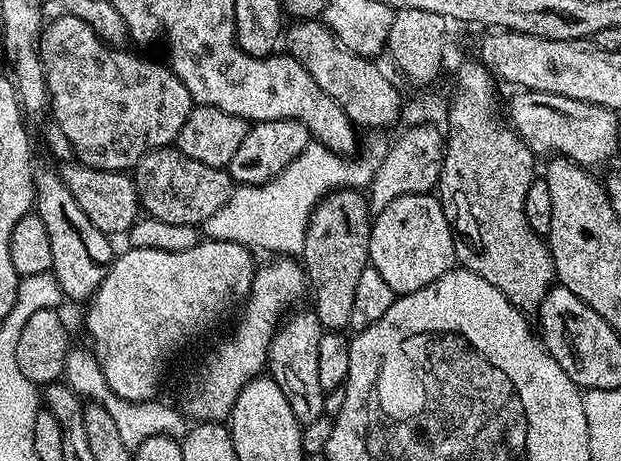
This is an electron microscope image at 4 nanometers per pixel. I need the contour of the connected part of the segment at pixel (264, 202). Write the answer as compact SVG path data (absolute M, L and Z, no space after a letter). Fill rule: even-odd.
M373 139L365 151L365 156L357 159L358 157L337 155L321 143L310 141L307 149L303 149L303 153L299 153L299 157L295 157L295 161L291 161L291 165L287 165L287 169L283 169L283 173L279 173L271 181L234 186L227 205L223 205L223 209L219 209L215 213L211 213L211 217L207 217L207 221L203 224L204 238L231 241L250 249L256 249L258 252L260 252L259 250L281 251L277 253L284 253L289 257L300 256L302 249L305 248L309 215L317 207L317 202L325 195L341 190L342 187L364 188L373 180L373 175L386 150L384 142L381 144L379 140Z

